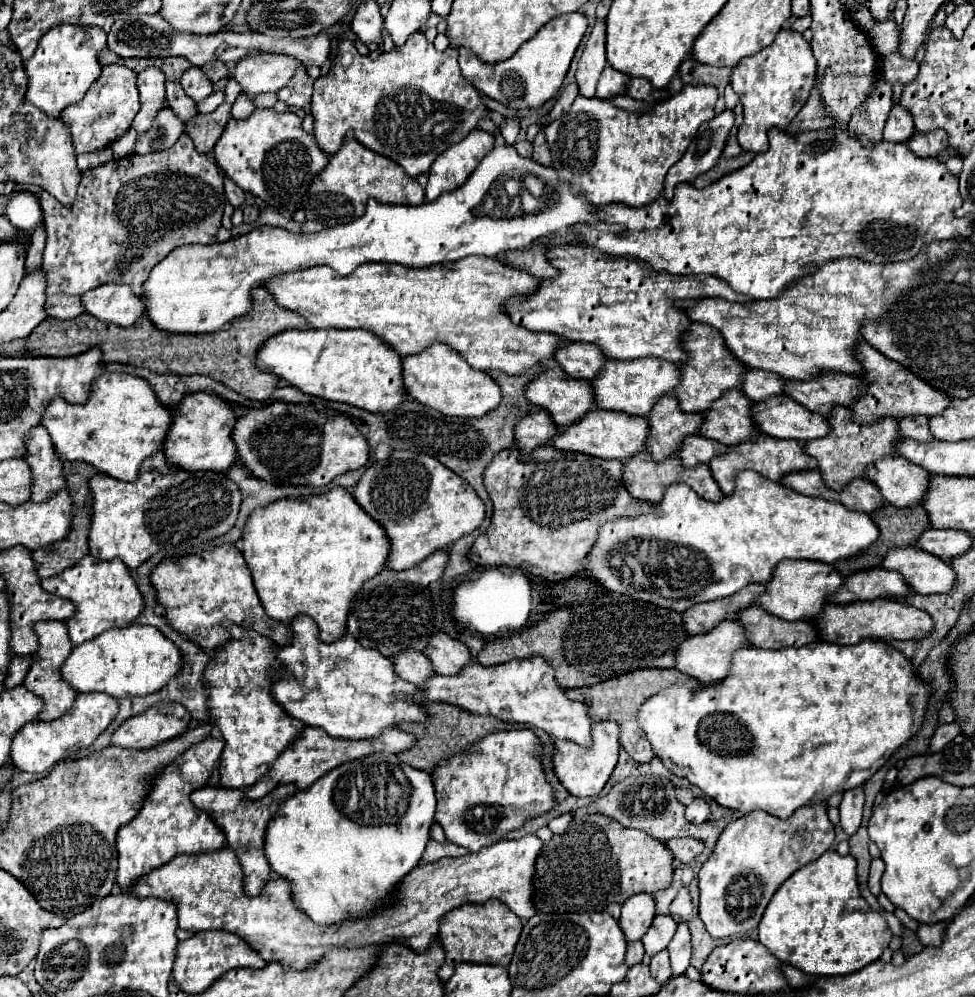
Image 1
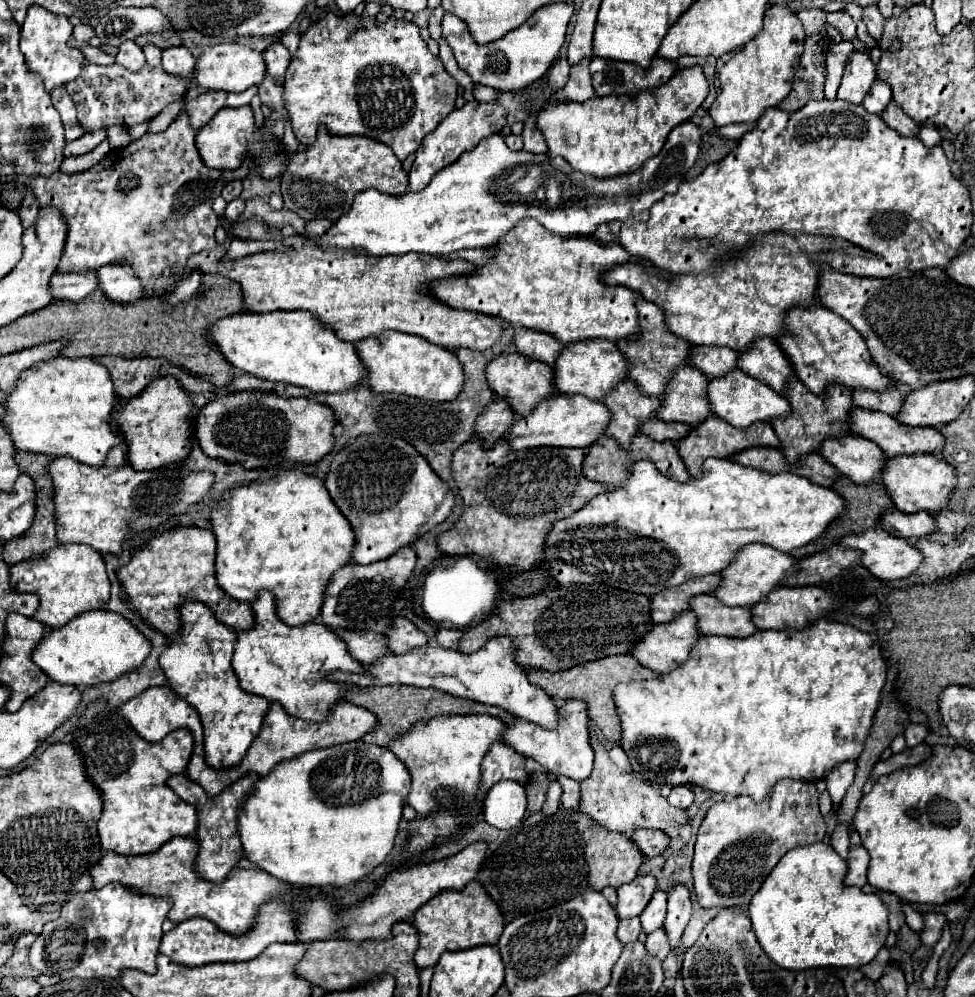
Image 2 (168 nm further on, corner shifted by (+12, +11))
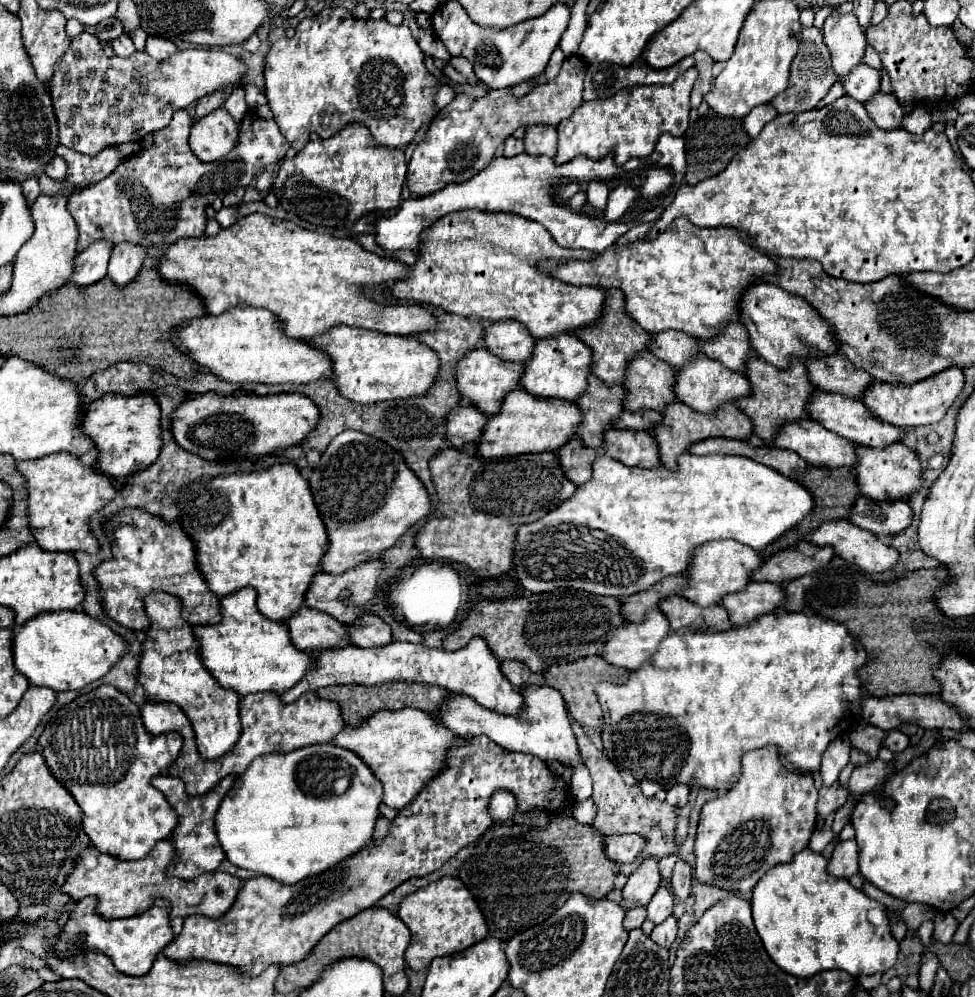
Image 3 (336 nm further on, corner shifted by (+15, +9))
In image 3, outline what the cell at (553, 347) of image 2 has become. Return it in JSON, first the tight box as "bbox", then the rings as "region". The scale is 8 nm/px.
{"bbox":[484,320,534,362],"region":[[[500,320],[484,326],[484,342],[486,348],[510,362],[526,362],[532,356],[534,338],[518,320]]]}

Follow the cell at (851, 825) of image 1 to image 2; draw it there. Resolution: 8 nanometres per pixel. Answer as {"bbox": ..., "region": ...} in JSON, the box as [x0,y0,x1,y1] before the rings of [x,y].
{"bbox":[827,764,855,806],"region":[[[839,764],[831,776],[827,776],[827,792],[831,794],[831,800],[835,806],[841,804],[841,800],[847,794],[847,788],[853,784],[855,778],[855,764]]]}

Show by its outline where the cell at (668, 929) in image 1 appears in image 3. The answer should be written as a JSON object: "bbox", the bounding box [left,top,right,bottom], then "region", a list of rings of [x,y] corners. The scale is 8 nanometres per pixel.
{"bbox":[648,886,674,924],"region":[[[660,886],[648,904],[648,920],[652,920],[654,924],[664,922],[672,914],[672,906],[674,906],[674,898],[670,890],[666,886]]]}

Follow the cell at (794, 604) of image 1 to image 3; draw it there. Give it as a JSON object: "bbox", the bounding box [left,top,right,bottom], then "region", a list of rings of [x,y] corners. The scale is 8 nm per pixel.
{"bbox":[682,540,762,606],"region":[[[732,540],[708,542],[692,552],[692,560],[690,560],[688,572],[686,572],[688,584],[686,584],[686,590],[682,592],[682,596],[698,606],[714,606],[720,602],[720,598],[724,594],[742,590],[750,582],[752,572],[760,568],[760,564],[762,564],[762,558],[750,546],[732,542]]]}

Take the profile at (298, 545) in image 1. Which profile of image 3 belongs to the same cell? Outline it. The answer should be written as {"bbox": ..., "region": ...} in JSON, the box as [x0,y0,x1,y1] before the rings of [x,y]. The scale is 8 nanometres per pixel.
{"bbox":[174,464,328,622],"region":[[[276,464],[254,472],[200,478],[180,488],[174,496],[174,504],[178,508],[178,522],[196,548],[196,564],[200,572],[204,572],[204,582],[218,598],[232,594],[242,586],[252,586],[256,590],[260,614],[278,622],[290,618],[304,604],[308,582],[320,572],[320,560],[328,548],[328,536],[314,506],[310,486],[300,476],[296,464]]]}

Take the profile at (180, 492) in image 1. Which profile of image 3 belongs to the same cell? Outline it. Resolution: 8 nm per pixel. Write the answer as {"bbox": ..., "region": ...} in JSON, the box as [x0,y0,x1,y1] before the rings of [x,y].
{"bbox":[16,448,118,552],"region":[[[92,448],[82,456],[68,452],[50,454],[38,460],[16,462],[16,470],[24,476],[28,486],[28,524],[36,544],[46,552],[98,552],[98,540],[88,530],[88,518],[100,506],[110,502],[118,488],[112,486],[112,478],[94,470],[98,450]]]}

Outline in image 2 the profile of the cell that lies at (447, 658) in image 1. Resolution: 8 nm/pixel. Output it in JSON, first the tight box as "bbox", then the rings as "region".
{"bbox":[387,618,429,654],"region":[[[397,618],[387,638],[389,638],[389,648],[393,654],[403,654],[403,652],[411,652],[411,650],[429,646],[429,636],[421,632],[407,618]]]}

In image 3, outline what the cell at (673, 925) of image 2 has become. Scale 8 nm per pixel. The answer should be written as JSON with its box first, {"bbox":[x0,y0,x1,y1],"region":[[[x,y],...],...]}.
{"bbox":[672,858,694,900],"region":[[[678,858],[676,866],[674,866],[674,874],[672,874],[672,894],[680,900],[688,898],[690,896],[690,886],[692,886],[692,880],[694,880],[694,874],[692,874],[692,868]]]}

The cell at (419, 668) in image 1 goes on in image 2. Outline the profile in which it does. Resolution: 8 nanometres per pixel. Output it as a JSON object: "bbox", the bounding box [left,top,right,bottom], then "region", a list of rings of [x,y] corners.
{"bbox":[337,632,389,664],"region":[[[337,632],[355,654],[361,664],[375,664],[381,656],[389,654],[389,640],[383,634],[375,632]]]}

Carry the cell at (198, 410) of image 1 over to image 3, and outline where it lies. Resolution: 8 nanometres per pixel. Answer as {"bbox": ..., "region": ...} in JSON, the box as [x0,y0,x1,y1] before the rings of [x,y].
{"bbox":[80,394,160,478],"region":[[[104,394],[104,398],[94,400],[80,422],[80,430],[98,448],[96,470],[112,478],[128,478],[152,462],[160,454],[160,408],[154,394],[138,394],[124,398],[122,394]]]}

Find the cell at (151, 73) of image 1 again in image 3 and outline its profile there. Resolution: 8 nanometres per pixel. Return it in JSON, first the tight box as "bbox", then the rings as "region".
{"bbox":[112,34,136,58],"region":[[[120,34],[116,40],[112,40],[112,50],[114,50],[116,56],[122,56],[122,58],[126,58],[126,56],[136,52],[136,48],[134,48],[134,44],[132,44],[128,34]]]}

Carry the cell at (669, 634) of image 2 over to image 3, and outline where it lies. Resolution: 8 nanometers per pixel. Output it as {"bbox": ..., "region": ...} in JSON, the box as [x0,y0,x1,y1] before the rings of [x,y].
{"bbox":[602,608,670,670],"region":[[[652,608],[640,624],[624,624],[610,632],[602,648],[602,658],[614,666],[634,670],[652,658],[668,632],[670,626],[664,614]]]}

